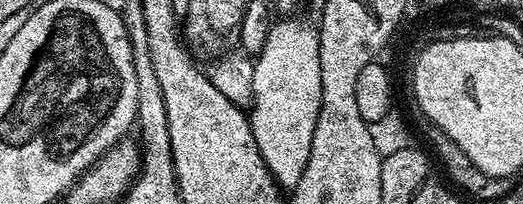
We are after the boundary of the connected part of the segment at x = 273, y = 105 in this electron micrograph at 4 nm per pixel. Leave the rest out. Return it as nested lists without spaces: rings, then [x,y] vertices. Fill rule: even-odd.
[[[284,16],[273,21],[266,36],[265,46],[254,58],[254,96],[250,107],[250,121],[254,140],[262,152],[262,160],[272,170],[281,187],[291,188],[302,180],[306,160],[310,156],[310,144],[314,140],[314,124],[318,124],[318,112],[322,104],[322,68],[318,64],[320,32],[315,25],[303,22],[299,16]]]

